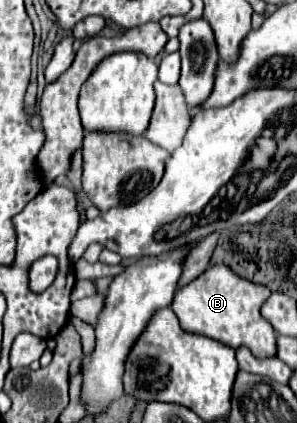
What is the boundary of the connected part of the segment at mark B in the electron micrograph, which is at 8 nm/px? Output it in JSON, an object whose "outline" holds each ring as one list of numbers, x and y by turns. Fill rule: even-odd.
{"outline":[[216,264,176,292,172,310,178,316,182,330,186,332,210,336,212,340,218,340,234,350,246,346,256,358,274,358,276,332,260,314,266,298,270,298,270,290,266,286,238,278,228,266]]}

